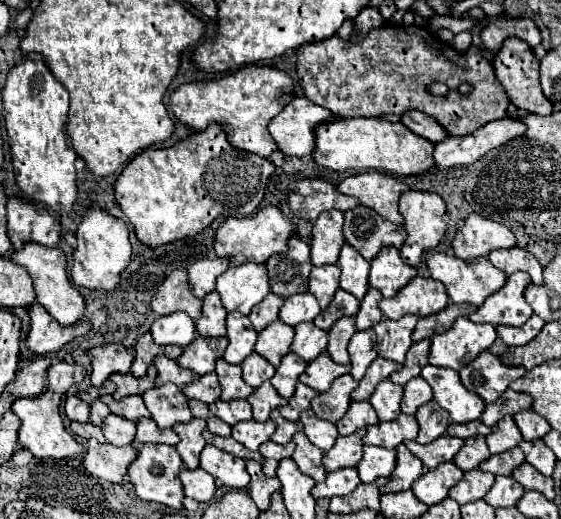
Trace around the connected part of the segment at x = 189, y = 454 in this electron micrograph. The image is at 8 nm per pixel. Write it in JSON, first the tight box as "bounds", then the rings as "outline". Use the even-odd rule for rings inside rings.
{"bounds":[173,418,207,470],"outline":[[[193,418],[193,420],[185,422],[185,424],[175,424],[173,430],[181,438],[181,442],[177,444],[177,452],[181,454],[185,466],[189,470],[199,468],[199,454],[207,444],[205,438],[201,436],[201,432],[205,430],[205,420]]]}

